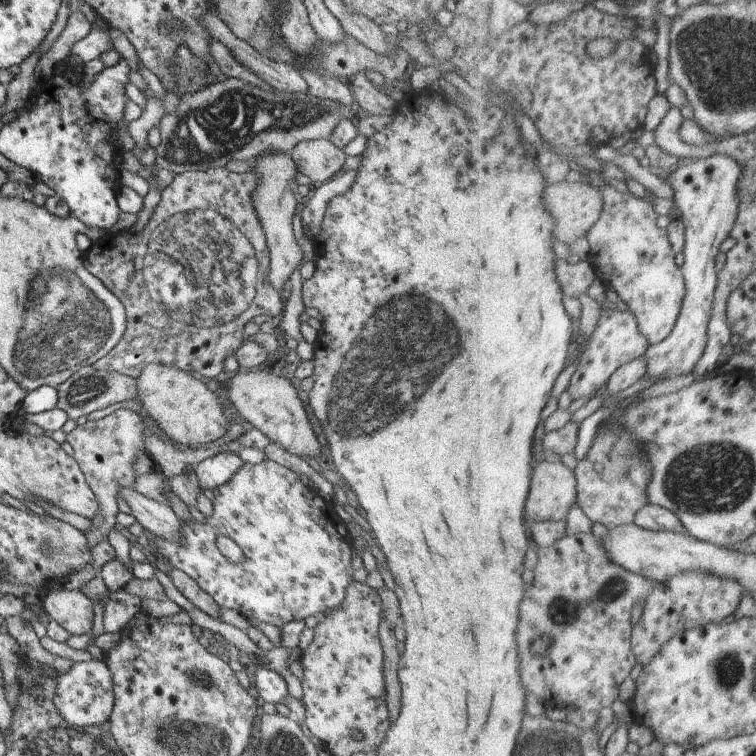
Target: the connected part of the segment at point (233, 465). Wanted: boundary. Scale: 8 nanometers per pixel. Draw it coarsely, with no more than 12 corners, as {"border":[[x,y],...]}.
{"border":[[221,449],[194,467],[199,493],[229,480],[241,458]]}

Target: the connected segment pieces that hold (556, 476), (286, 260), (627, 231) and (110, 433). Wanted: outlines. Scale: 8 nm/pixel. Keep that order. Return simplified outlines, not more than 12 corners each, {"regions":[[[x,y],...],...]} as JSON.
{"regions":[[[539,462],[527,520],[565,521],[577,504],[576,471]],[[289,152],[252,161],[250,201],[268,250],[266,277],[284,296],[301,260],[291,227],[299,199]],[[600,188],[589,259],[651,345],[686,278],[649,200]],[[119,408],[66,434],[97,501],[86,549],[116,524],[132,489],[144,421]]]}

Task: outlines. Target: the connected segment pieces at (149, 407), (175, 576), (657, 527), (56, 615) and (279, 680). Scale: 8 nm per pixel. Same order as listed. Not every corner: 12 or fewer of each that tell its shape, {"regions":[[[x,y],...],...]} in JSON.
{"regions":[[[146,364],[135,379],[148,416],[195,447],[229,421],[202,378]],[[179,569],[167,575],[195,607],[217,618],[218,604]],[[653,503],[634,523],[652,531],[687,533],[673,510]],[[46,587],[39,606],[71,636],[91,632],[92,602]],[[263,667],[249,670],[258,702],[288,694],[283,677]]]}

